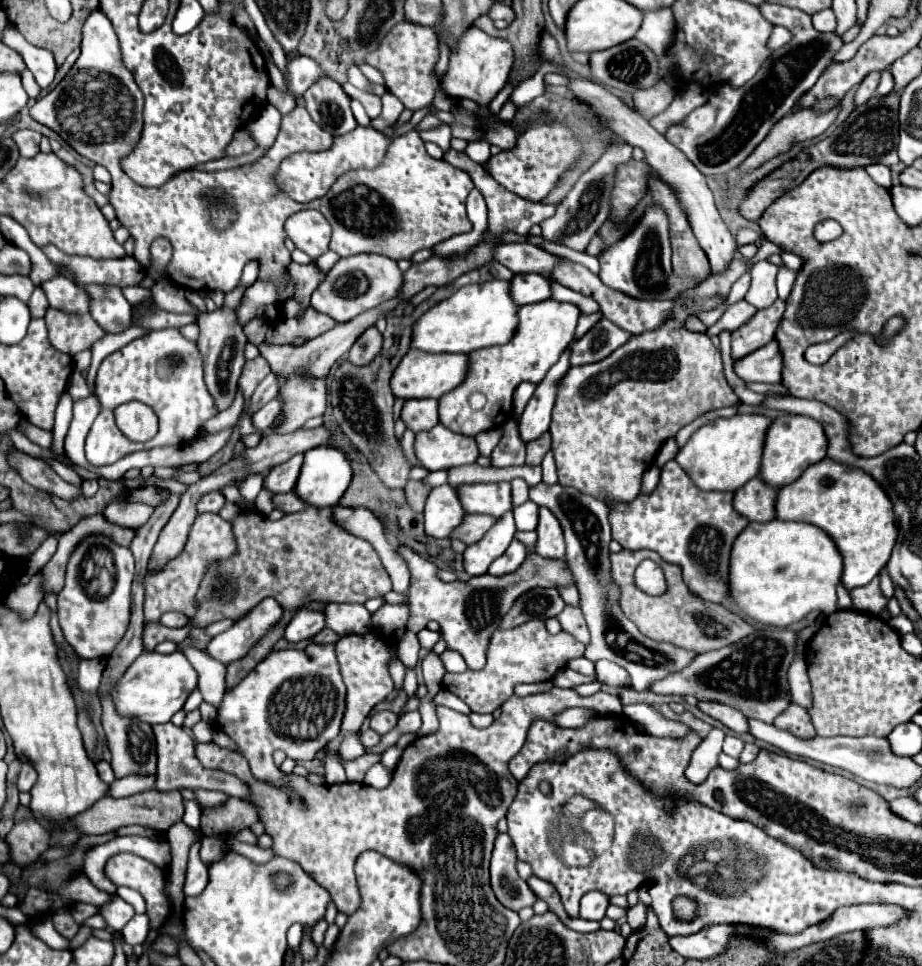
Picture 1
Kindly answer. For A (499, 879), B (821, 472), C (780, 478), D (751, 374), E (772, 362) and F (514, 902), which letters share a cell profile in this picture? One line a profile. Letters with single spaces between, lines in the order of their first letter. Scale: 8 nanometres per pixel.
A F
B
C
D E

